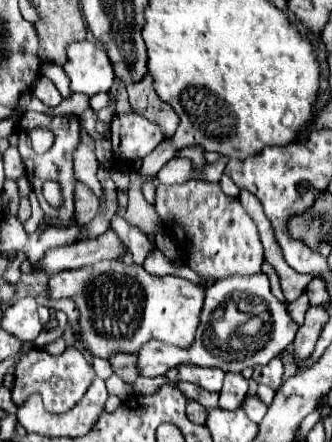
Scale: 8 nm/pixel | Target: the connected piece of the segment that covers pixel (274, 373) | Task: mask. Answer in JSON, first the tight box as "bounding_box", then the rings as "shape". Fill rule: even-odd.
{"bounding_box":[252,358,284,390],"shape":[[[274,358],[274,362],[270,362],[266,366],[254,366],[252,380],[256,380],[258,384],[266,384],[266,386],[278,390],[282,386],[282,374],[284,374],[282,360]]]}

